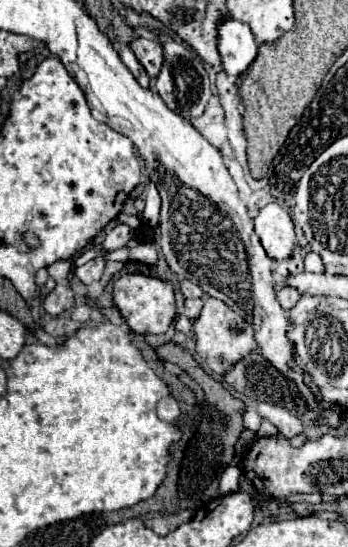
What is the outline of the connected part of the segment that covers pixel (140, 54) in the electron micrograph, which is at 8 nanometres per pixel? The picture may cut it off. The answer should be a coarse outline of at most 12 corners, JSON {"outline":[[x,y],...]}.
{"outline":[[138,37],[130,49],[150,77],[162,67],[158,41]]}

